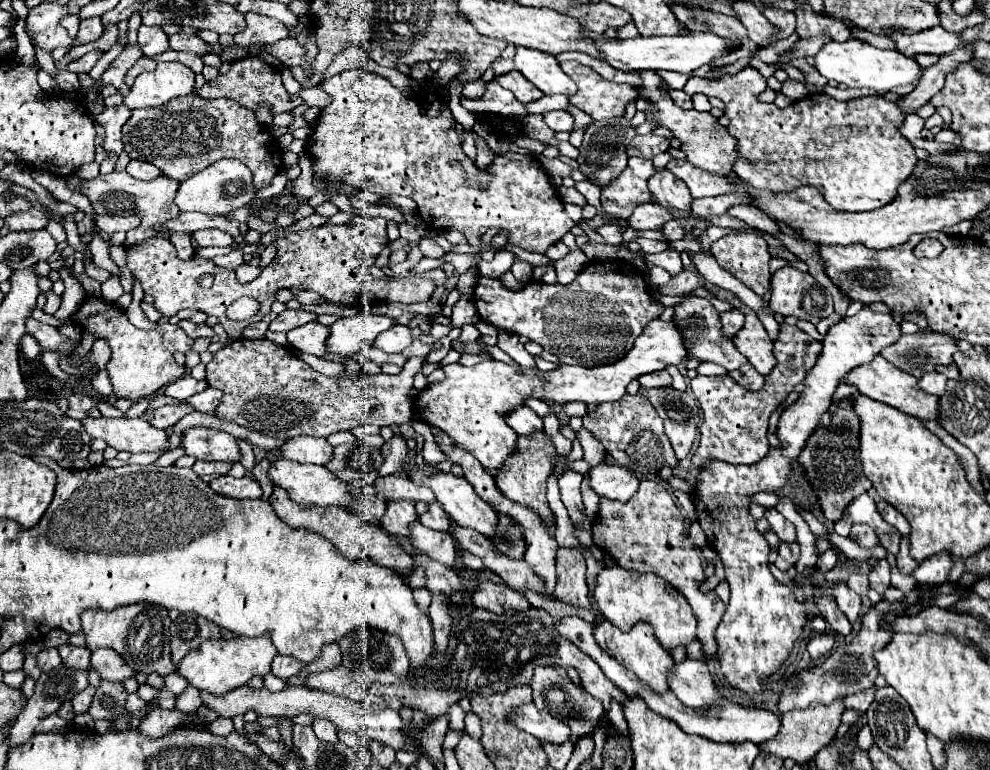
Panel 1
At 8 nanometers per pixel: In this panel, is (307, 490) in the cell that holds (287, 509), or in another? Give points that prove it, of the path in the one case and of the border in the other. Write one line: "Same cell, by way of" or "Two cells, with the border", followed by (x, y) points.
Two cells, with the border (274, 485), (284, 488), (287, 494), (289, 494), (289, 498), (302, 505), (316, 504), (319, 506), (331, 505), (350, 508)

